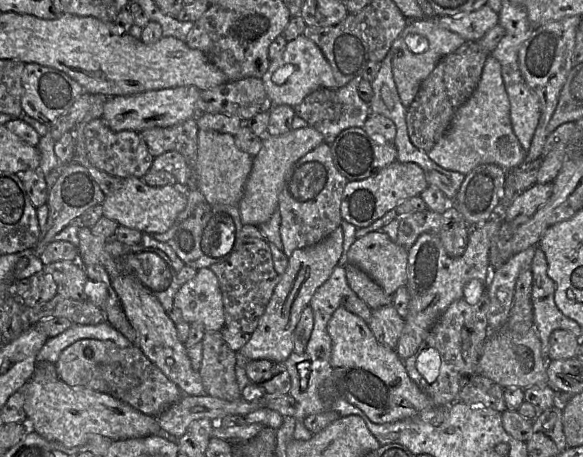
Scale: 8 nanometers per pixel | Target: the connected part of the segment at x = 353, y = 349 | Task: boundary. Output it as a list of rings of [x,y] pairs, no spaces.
[[[340,306],[331,316],[327,330],[332,341],[330,362],[336,386],[373,423],[392,423],[438,408],[410,378],[396,349],[378,342],[362,318]]]

